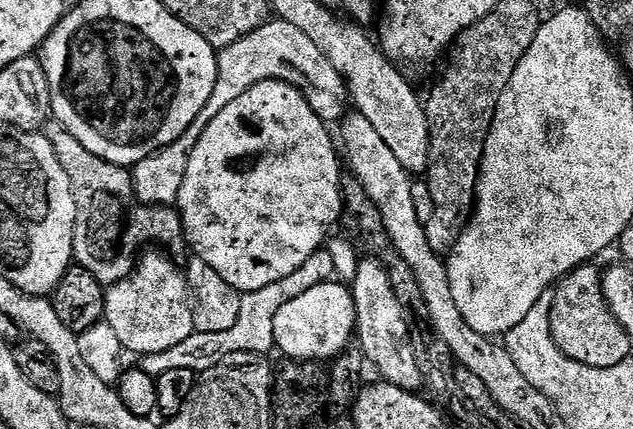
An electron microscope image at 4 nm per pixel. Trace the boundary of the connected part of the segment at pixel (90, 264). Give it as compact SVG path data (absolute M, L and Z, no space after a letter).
M45 122L42 132L50 140L54 156L58 156L58 164L62 164L66 176L70 176L70 188L74 192L76 223L72 257L101 284L129 278L136 268L138 255L148 248L143 246L151 242L156 245L153 247L163 248L172 256L186 250L184 221L180 219L179 209L149 206L147 202L141 202L136 197L136 183L132 181L131 169L115 166L94 156L94 152L86 152L86 148L82 148L82 144L74 140L74 136L60 122Z

